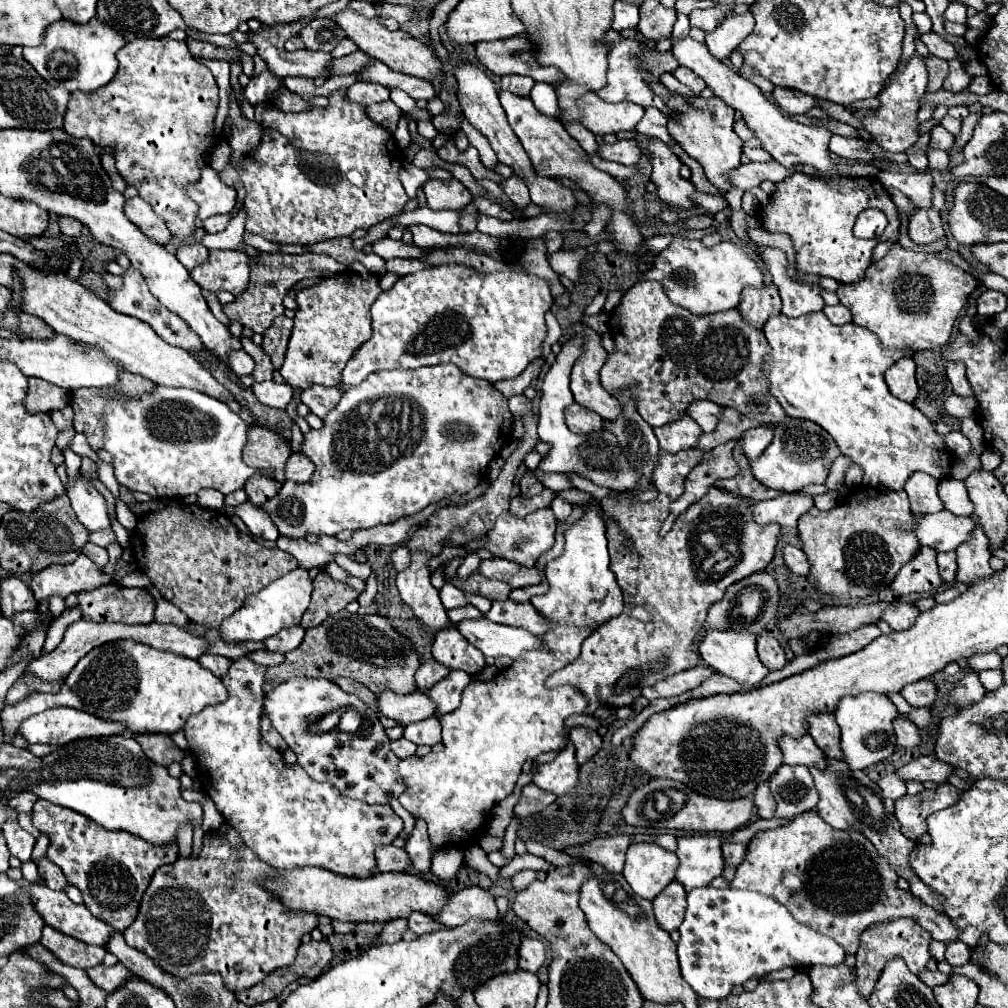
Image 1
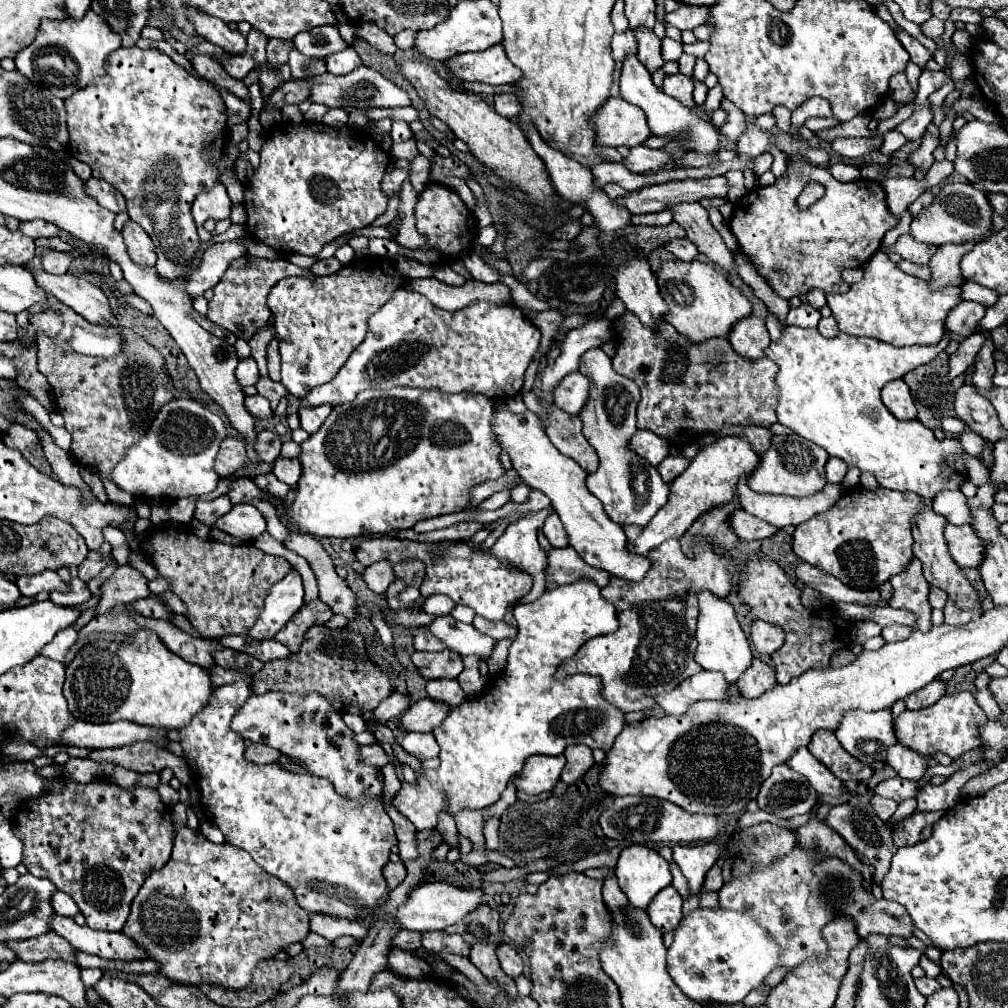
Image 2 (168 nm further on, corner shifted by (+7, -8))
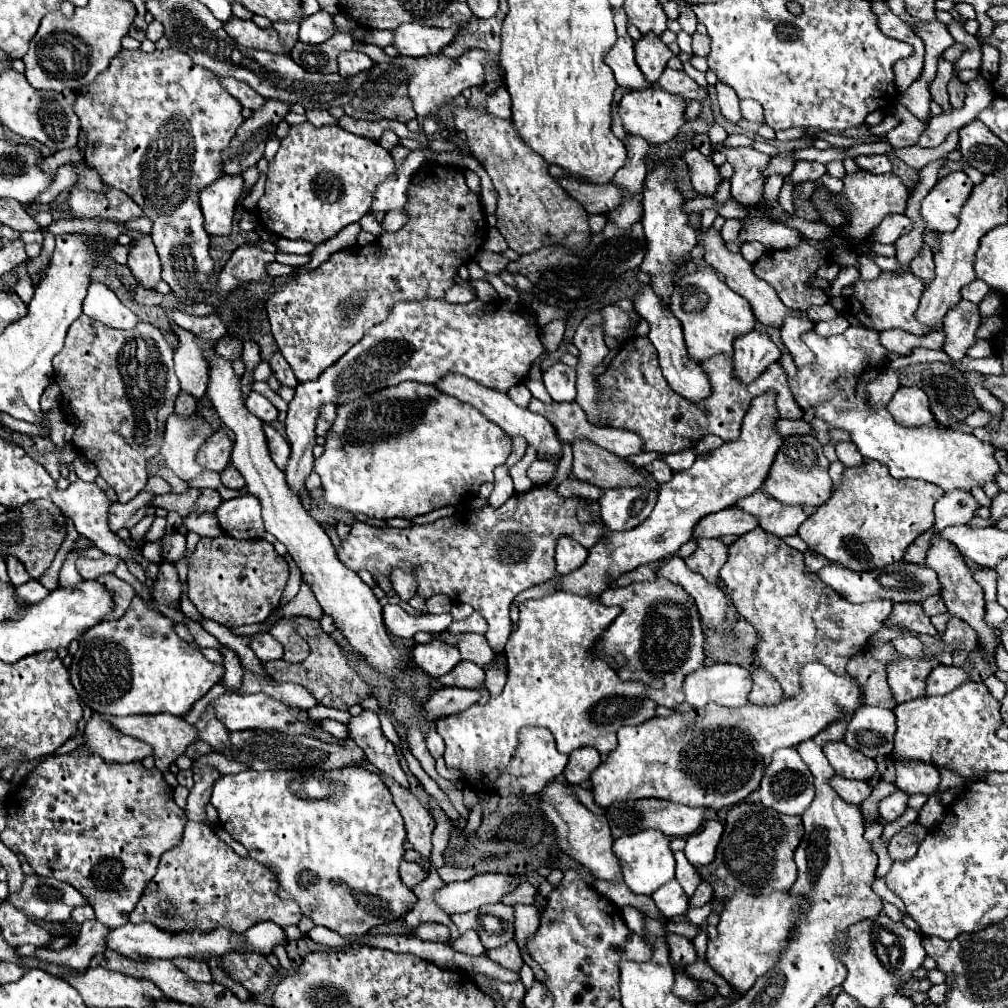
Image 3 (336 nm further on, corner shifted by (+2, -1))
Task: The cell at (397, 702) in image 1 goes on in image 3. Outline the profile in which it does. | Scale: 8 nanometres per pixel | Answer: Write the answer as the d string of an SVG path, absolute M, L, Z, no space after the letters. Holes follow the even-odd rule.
M442 687L430 695L430 703L424 705L424 715L428 721L436 721L442 715L462 713L482 697L480 689L458 689L458 687Z

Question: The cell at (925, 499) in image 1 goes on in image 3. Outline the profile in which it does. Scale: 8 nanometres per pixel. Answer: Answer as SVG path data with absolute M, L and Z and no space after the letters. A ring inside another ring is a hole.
M934 533L934 543L928 549L928 557L926 557L926 565L934 567L934 571L938 573L938 579L942 583L942 599L946 603L946 609L950 615L962 619L964 623L968 623L974 631L978 631L978 643L980 647L994 655L996 647L998 647L998 633L992 625L986 623L984 619L984 599L982 599L982 587L972 579L972 573L968 569L968 565L962 561L960 551L946 539L940 537L940 533Z

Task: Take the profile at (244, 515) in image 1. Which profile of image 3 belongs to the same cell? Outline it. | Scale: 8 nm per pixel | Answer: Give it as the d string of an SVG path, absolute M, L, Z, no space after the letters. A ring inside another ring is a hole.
M252 493L222 501L216 509L216 519L222 533L234 539L262 539L266 533L260 501Z

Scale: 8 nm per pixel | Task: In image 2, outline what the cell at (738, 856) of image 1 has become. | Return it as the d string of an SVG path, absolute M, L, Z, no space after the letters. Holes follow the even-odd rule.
M715 864L709 872L707 872L707 878L705 878L705 884L703 884L703 890L719 890L723 886L723 876L721 876L721 866Z

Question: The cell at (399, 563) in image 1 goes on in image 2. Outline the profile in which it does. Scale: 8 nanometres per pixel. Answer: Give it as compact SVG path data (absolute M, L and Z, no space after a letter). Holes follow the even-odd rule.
M381 560L381 562L375 562L371 564L367 570L365 570L365 582L367 586L381 594L389 588L391 582L395 582L395 572L393 572L393 564L389 560Z

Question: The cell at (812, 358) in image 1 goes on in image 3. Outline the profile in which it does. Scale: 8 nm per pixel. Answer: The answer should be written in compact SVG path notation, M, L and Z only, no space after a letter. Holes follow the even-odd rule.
M848 327L834 337L820 337L816 331L808 331L802 335L802 341L814 351L816 365L798 369L798 405L804 411L810 405L816 405L816 417L822 417L830 427L846 429L862 457L888 465L890 475L896 479L922 479L944 491L970 491L976 485L984 487L984 483L994 481L1000 471L1000 465L994 459L994 445L976 439L972 433L954 429L942 431L932 425L902 427L890 417L886 407L870 409L866 405L866 383L886 367L884 361L890 353L880 345L876 331ZM828 395L834 397L824 401Z

